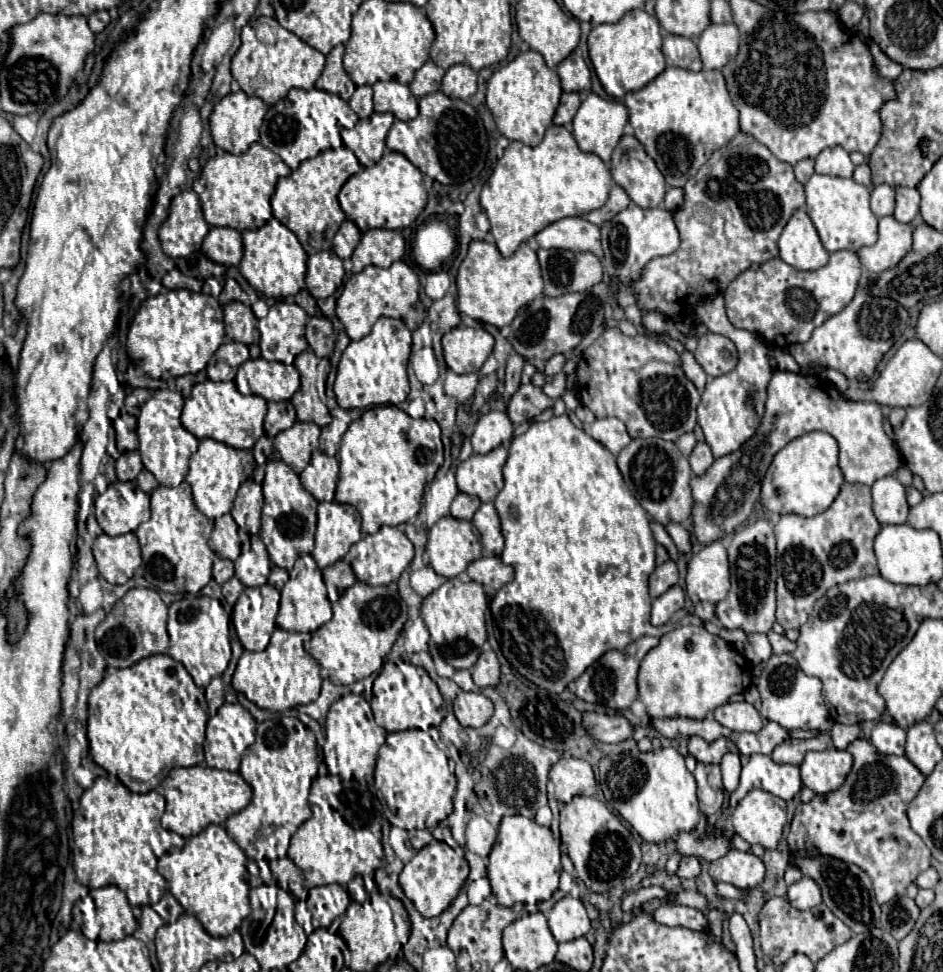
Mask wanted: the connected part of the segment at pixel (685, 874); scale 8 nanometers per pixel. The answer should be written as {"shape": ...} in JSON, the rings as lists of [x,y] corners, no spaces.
{"shape":[[[683,856],[681,864],[679,864],[679,870],[677,870],[677,876],[681,878],[697,878],[701,874],[701,864],[697,858],[691,858],[691,856]]]}

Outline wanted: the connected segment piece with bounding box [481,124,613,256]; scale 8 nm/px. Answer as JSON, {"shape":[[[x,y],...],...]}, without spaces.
{"shape":[[[549,126],[545,138],[539,146],[531,148],[521,142],[511,142],[505,148],[505,154],[499,158],[493,174],[485,182],[481,190],[481,208],[487,212],[491,222],[491,234],[495,244],[503,256],[511,256],[519,244],[527,242],[545,226],[567,218],[567,216],[583,216],[591,210],[601,208],[607,202],[609,190],[613,188],[613,178],[597,154],[585,154],[577,148],[577,142],[567,126]]]}

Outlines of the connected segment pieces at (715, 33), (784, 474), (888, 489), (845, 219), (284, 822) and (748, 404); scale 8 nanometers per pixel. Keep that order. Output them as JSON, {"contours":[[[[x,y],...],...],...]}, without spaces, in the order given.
{"contours":[[[[709,24],[697,38],[703,68],[721,70],[739,50],[739,30],[735,24]]],[[[807,432],[799,438],[791,440],[785,448],[781,448],[761,484],[761,504],[777,514],[801,514],[801,516],[815,516],[831,506],[837,498],[843,474],[839,470],[839,448],[831,434],[827,432]]],[[[883,476],[871,486],[873,512],[881,524],[905,524],[909,504],[905,500],[905,486],[895,476]]],[[[813,174],[805,184],[805,194],[807,194],[807,214],[813,220],[827,252],[837,250],[859,252],[863,246],[875,244],[879,220],[869,208],[869,190],[863,184],[857,184],[853,178]]],[[[279,718],[261,722],[257,726],[255,744],[243,752],[239,774],[253,788],[253,800],[247,808],[243,808],[241,812],[227,818],[227,822],[225,822],[227,834],[231,834],[231,838],[243,848],[247,862],[250,859],[255,862],[271,862],[275,858],[285,858],[293,832],[311,818],[311,808],[309,808],[307,798],[309,798],[311,782],[317,776],[315,734],[307,726],[303,726],[301,720],[297,720],[297,718],[287,718],[287,728]]],[[[721,294],[703,300],[695,308],[693,318],[697,322],[703,322],[709,332],[719,332],[719,334],[727,336],[737,346],[737,352],[739,352],[739,362],[731,372],[721,374],[721,376],[713,378],[711,382],[707,382],[705,392],[701,394],[699,408],[697,408],[697,422],[703,428],[705,440],[711,446],[713,456],[721,458],[725,454],[739,450],[741,444],[747,442],[755,434],[755,430],[763,418],[763,408],[765,408],[765,400],[767,400],[767,384],[771,380],[771,366],[769,366],[765,342],[757,334],[751,334],[747,330],[739,330],[739,328],[731,326],[731,322],[727,320],[727,314],[723,310]]]]}

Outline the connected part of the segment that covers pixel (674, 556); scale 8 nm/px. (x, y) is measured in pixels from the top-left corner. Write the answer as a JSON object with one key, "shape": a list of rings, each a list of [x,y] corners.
{"shape":[[[651,522],[651,530],[653,530],[653,534],[655,534],[655,542],[657,542],[657,544],[661,544],[661,546],[665,546],[665,550],[667,550],[669,558],[677,562],[681,556],[679,556],[679,550],[675,548],[675,544],[673,544],[671,536],[667,534],[667,530],[665,530],[661,524],[657,524],[657,522]]]}

